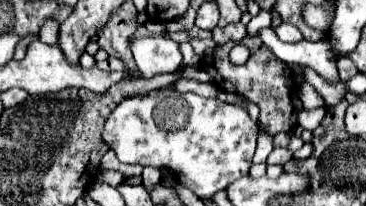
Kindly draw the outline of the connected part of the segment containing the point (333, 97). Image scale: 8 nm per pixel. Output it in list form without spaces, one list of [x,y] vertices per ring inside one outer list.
[[[306,68],[306,82],[312,84],[320,94],[322,98],[326,100],[328,106],[334,106],[338,104],[346,94],[348,94],[348,88],[346,88],[346,82],[338,82],[338,84],[328,84],[316,70],[312,68]]]

